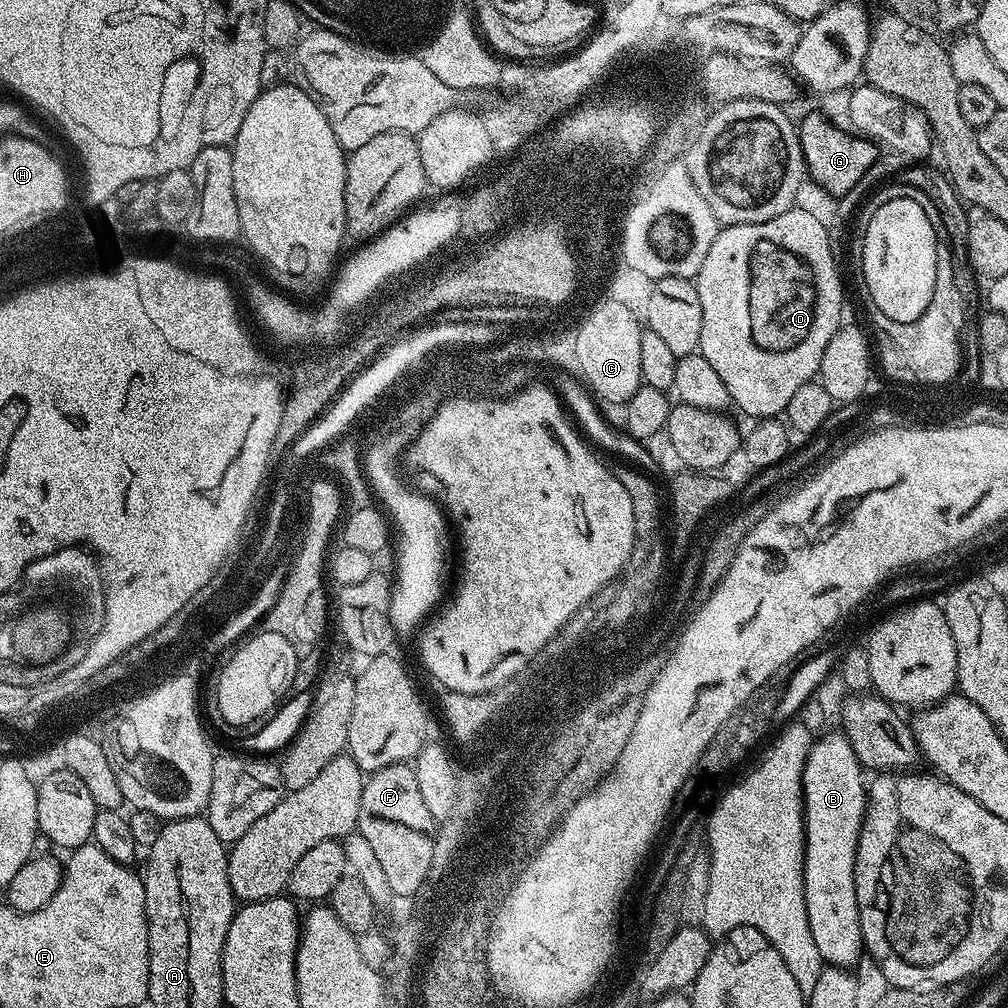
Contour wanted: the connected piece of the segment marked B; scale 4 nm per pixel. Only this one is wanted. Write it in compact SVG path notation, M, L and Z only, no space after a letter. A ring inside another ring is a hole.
M843 731L828 732L817 739L808 751L804 767L804 897L806 914L810 918L810 934L818 945L825 965L851 969L852 963L865 951L860 929L860 911L856 897L856 847L864 825L864 810L868 806L865 769L850 746Z

